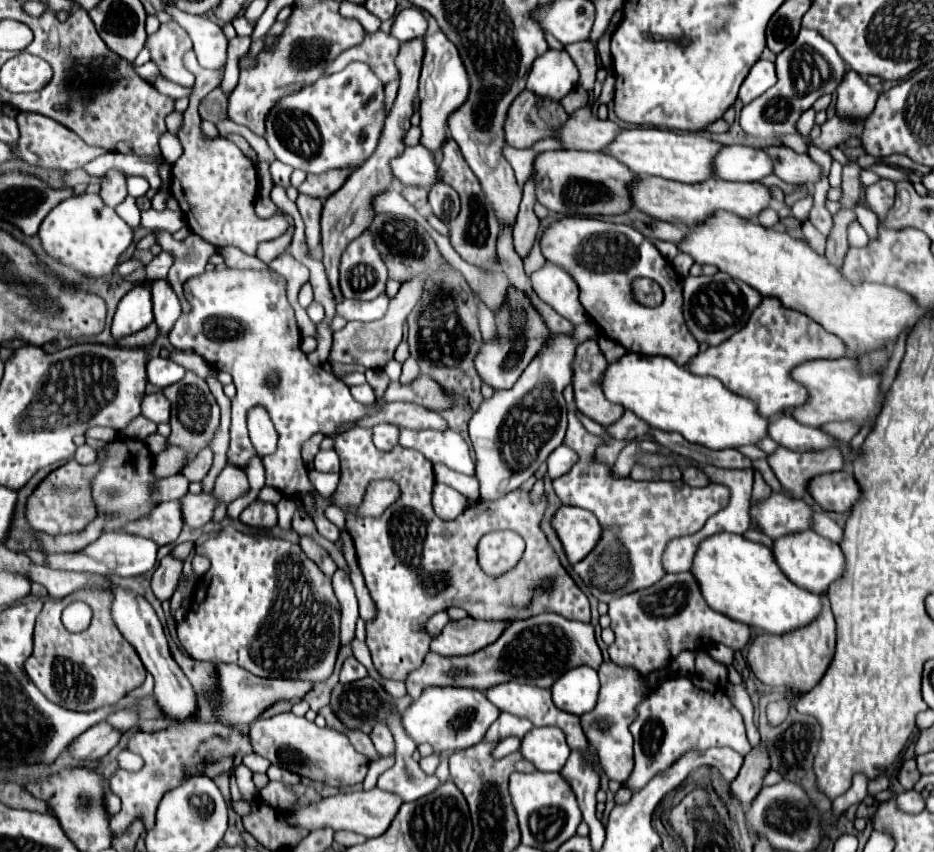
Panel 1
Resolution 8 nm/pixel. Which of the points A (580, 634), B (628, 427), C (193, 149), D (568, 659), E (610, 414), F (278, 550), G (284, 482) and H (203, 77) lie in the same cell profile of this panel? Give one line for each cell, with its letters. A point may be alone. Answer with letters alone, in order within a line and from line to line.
A D
B
C H
E
F
G

